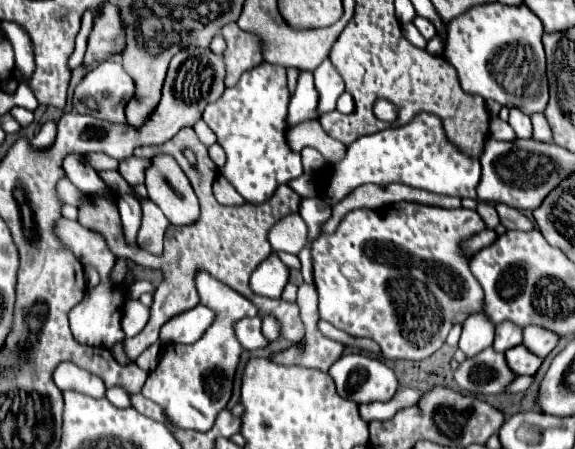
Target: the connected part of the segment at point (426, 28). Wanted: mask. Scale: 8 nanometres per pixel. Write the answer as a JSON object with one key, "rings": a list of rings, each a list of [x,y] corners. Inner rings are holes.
{"rings":[[[416,16],[416,18],[414,18],[414,24],[416,24],[416,28],[420,30],[420,34],[422,34],[426,40],[430,40],[430,38],[436,34],[436,28],[432,26],[432,22],[428,22],[428,20],[422,18],[422,16]]]}

